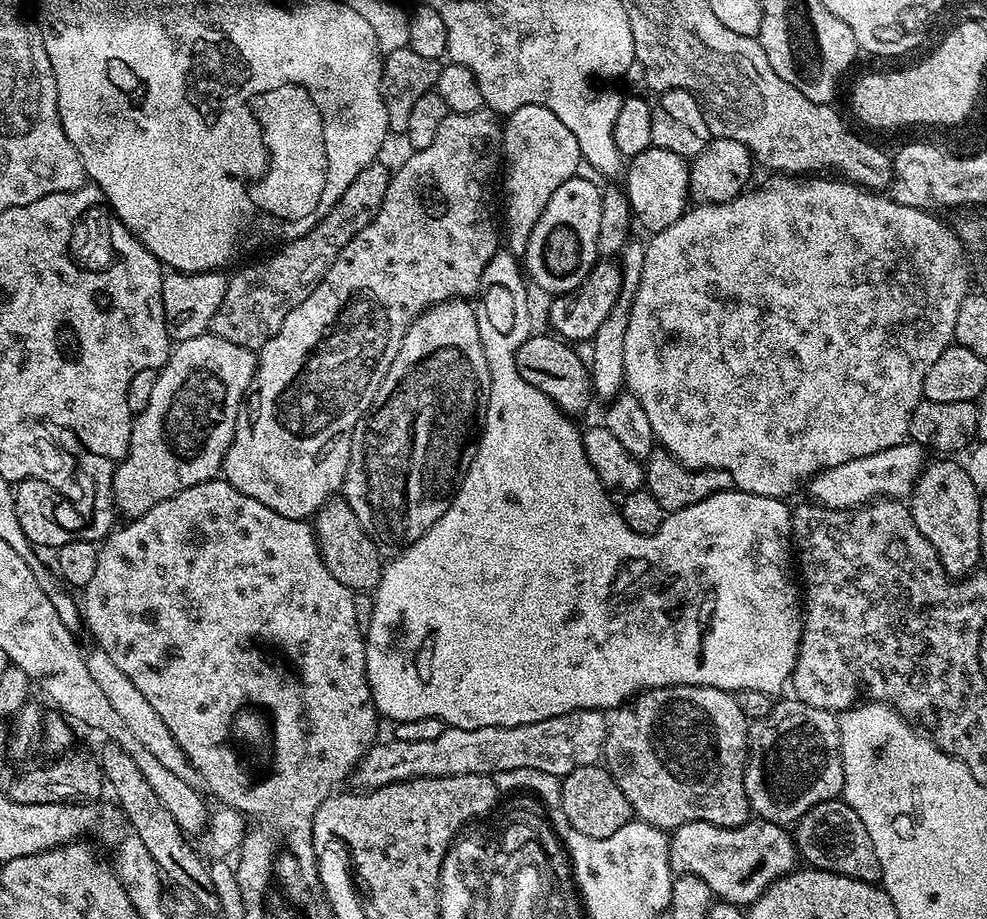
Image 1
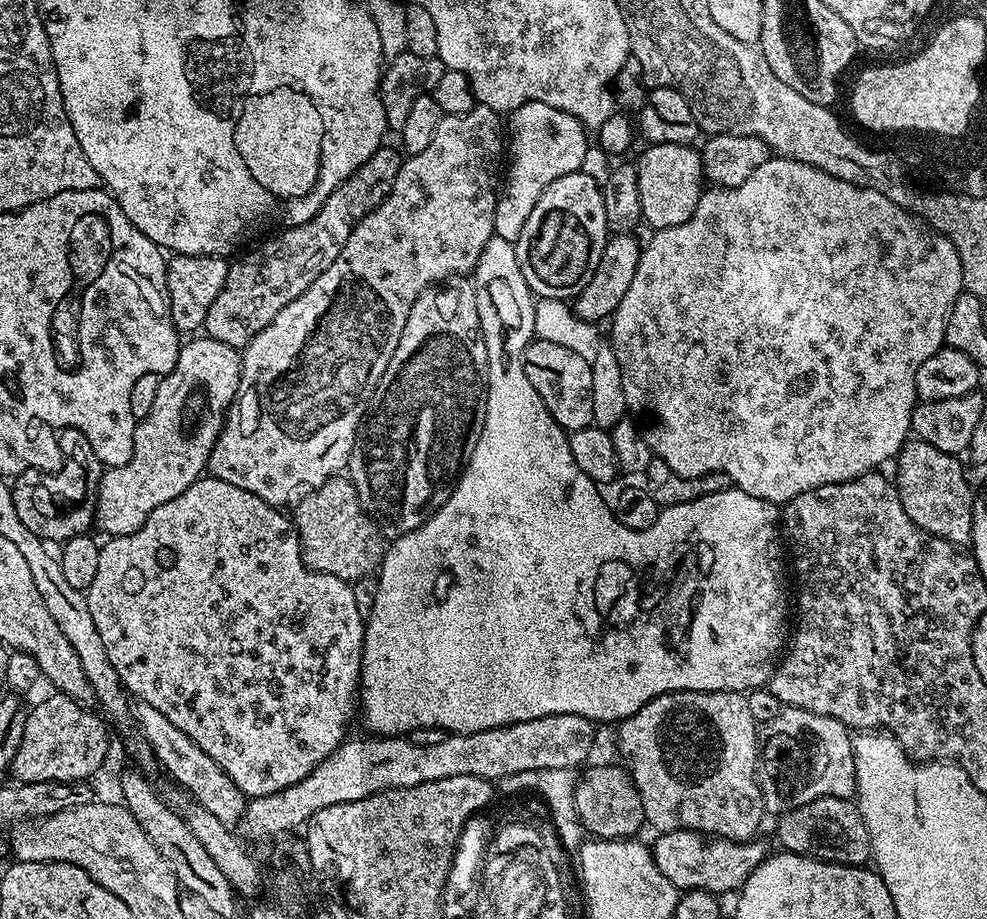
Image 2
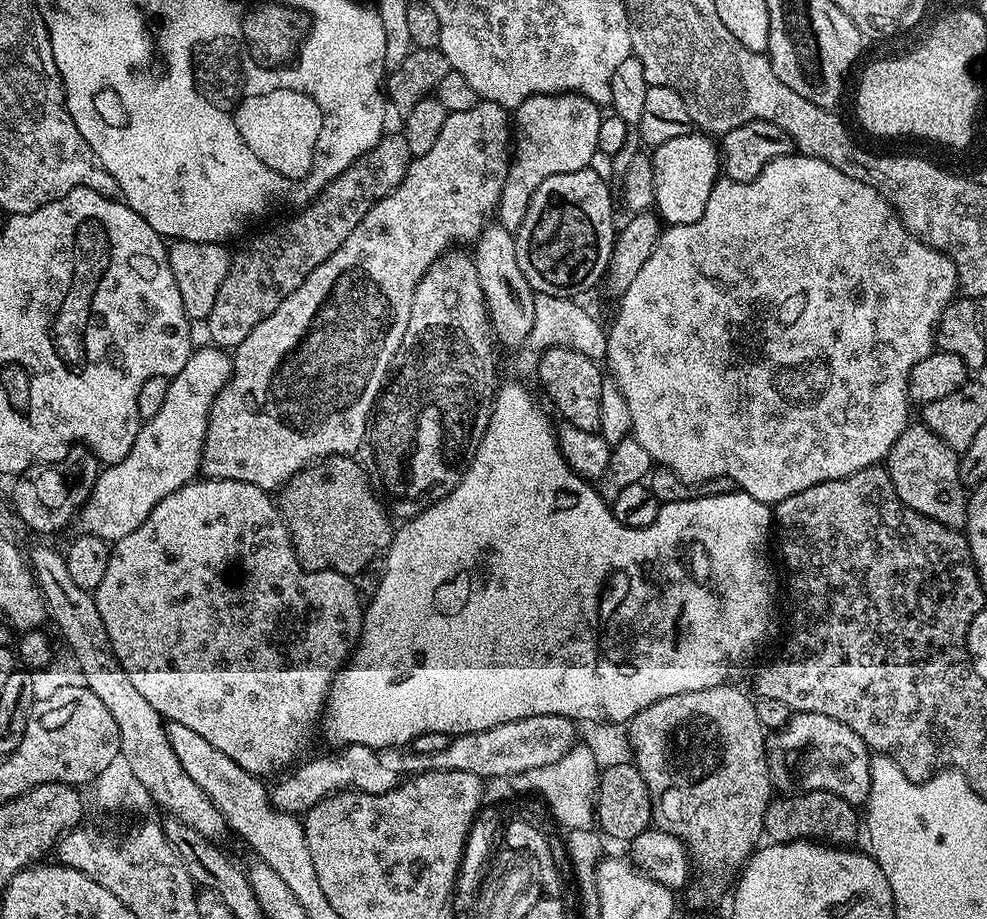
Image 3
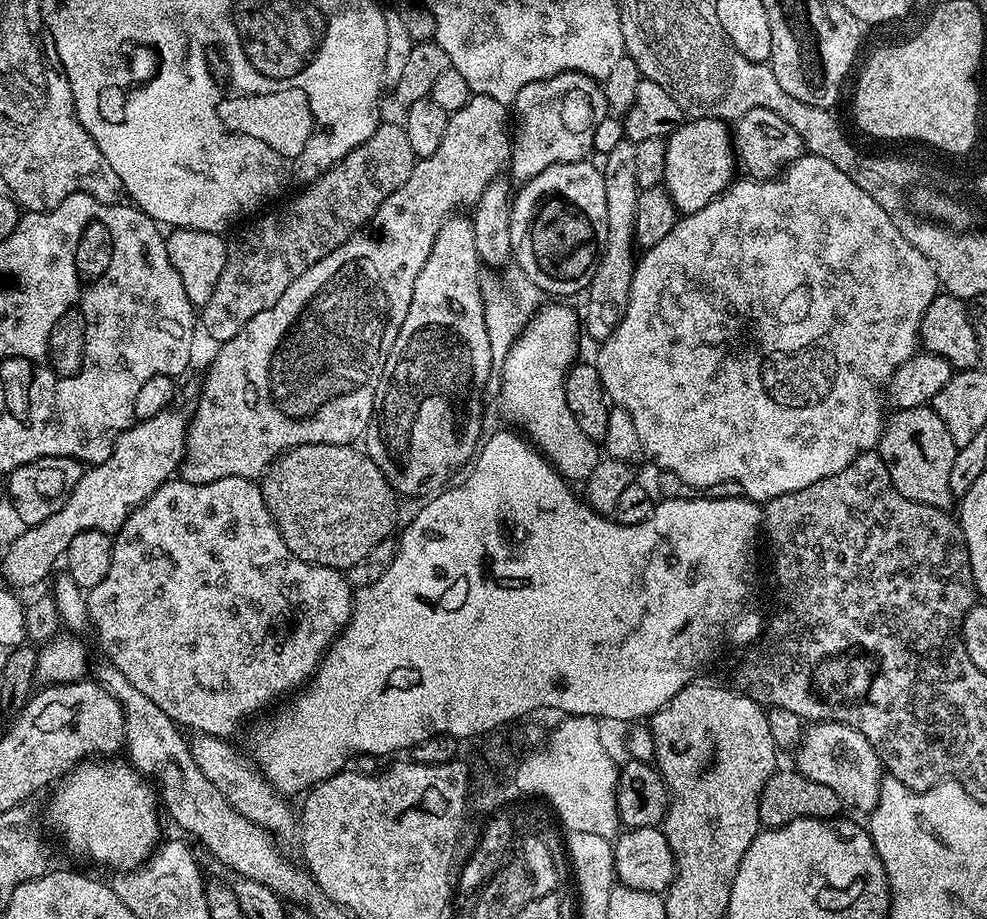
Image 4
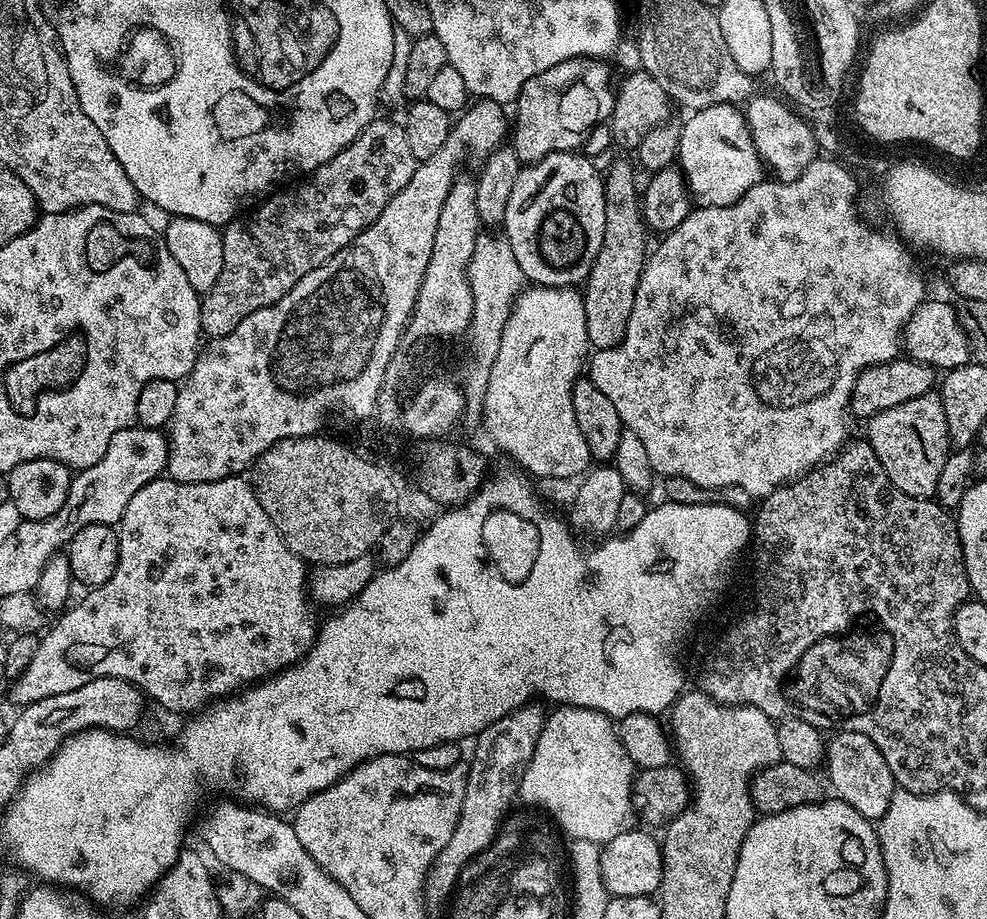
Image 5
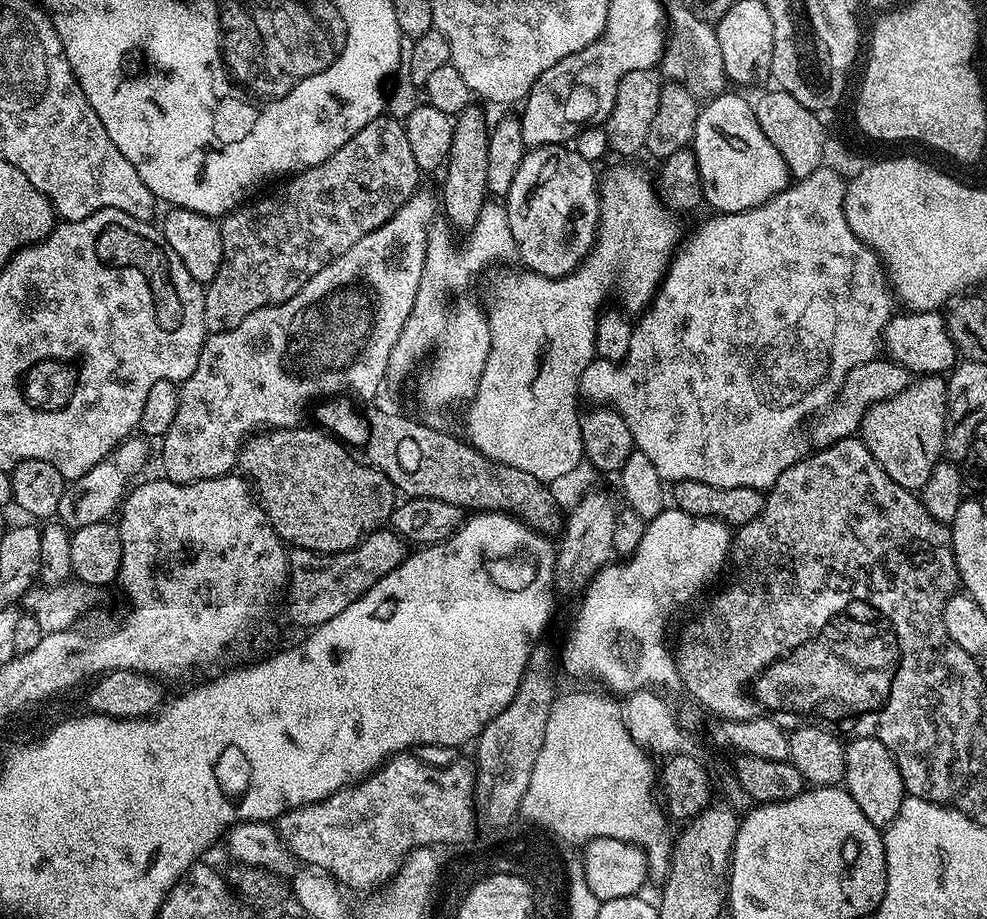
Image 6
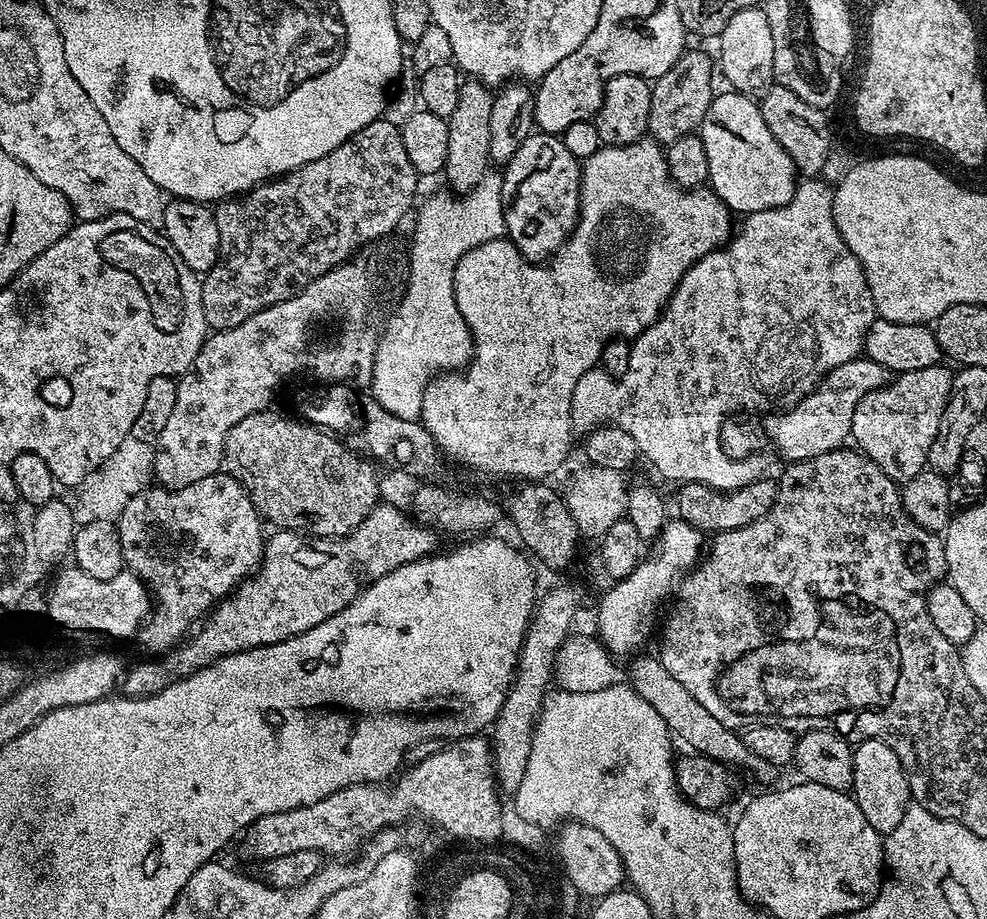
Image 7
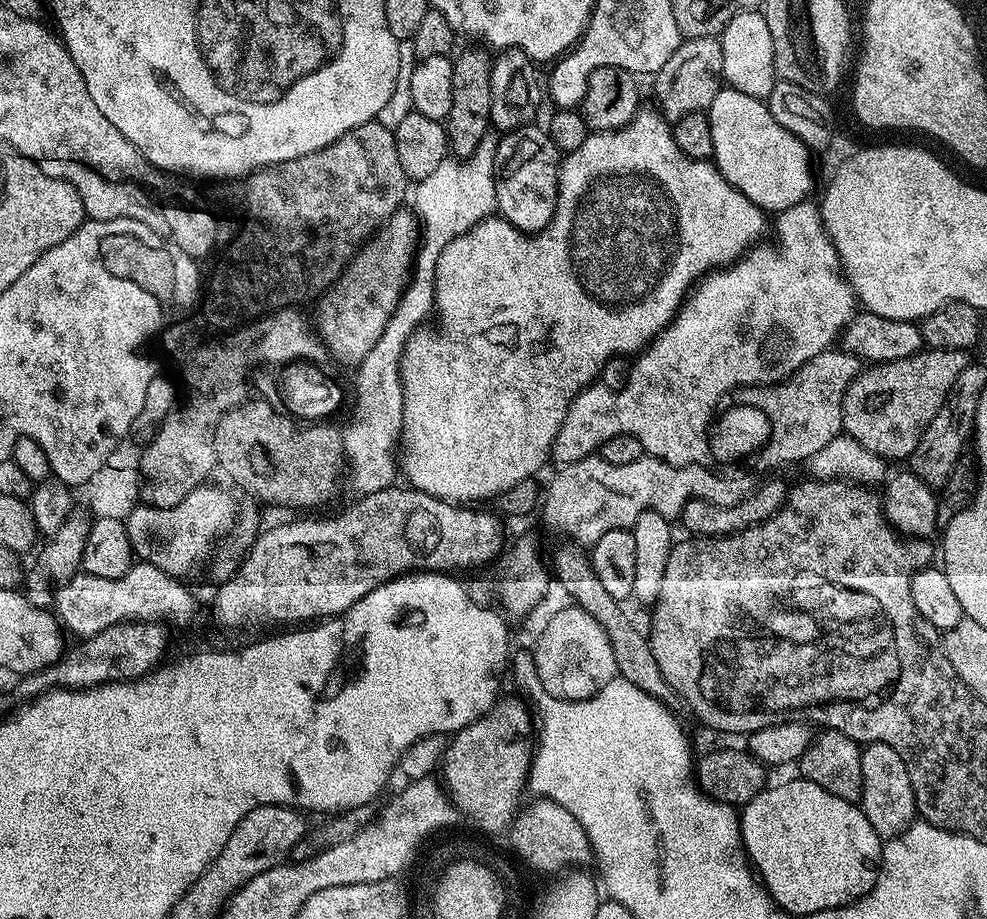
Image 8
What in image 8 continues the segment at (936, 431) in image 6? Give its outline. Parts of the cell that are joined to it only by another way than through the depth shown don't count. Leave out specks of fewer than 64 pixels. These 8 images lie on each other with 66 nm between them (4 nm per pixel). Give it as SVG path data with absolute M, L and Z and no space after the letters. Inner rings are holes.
M922 350L909 360L865 367L844 395L843 431L885 462L907 461L969 362L964 350Z

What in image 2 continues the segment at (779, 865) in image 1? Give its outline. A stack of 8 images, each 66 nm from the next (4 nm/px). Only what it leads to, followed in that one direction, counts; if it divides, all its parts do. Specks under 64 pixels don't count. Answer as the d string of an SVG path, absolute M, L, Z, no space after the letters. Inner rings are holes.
M679 828L673 832L661 832L655 837L656 841L651 841L650 847L652 857L670 878L670 882L675 888L681 890L691 890L701 888L704 892L721 894L720 892L732 892L744 887L754 869L766 859L764 844L760 838L751 840L722 840L712 838L699 833L691 832L685 828Z

